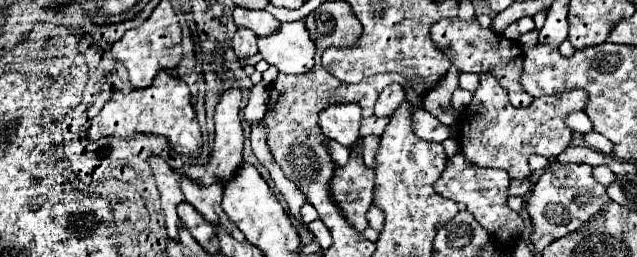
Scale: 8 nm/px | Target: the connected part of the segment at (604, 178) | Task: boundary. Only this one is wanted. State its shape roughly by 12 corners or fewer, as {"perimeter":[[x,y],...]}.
{"perimeter":[[596,166],[594,178],[604,186],[616,180],[608,166]]}

